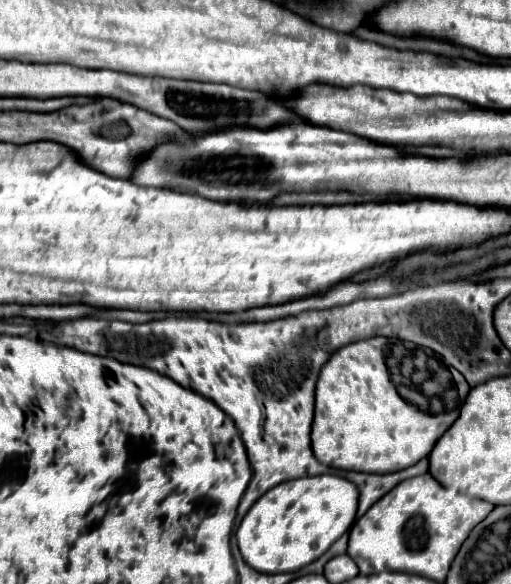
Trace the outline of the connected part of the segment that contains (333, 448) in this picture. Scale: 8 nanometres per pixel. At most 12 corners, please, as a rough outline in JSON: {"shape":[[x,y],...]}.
{"shape":[[375,336],[321,368],[319,462],[413,466],[469,384],[413,342]]}

